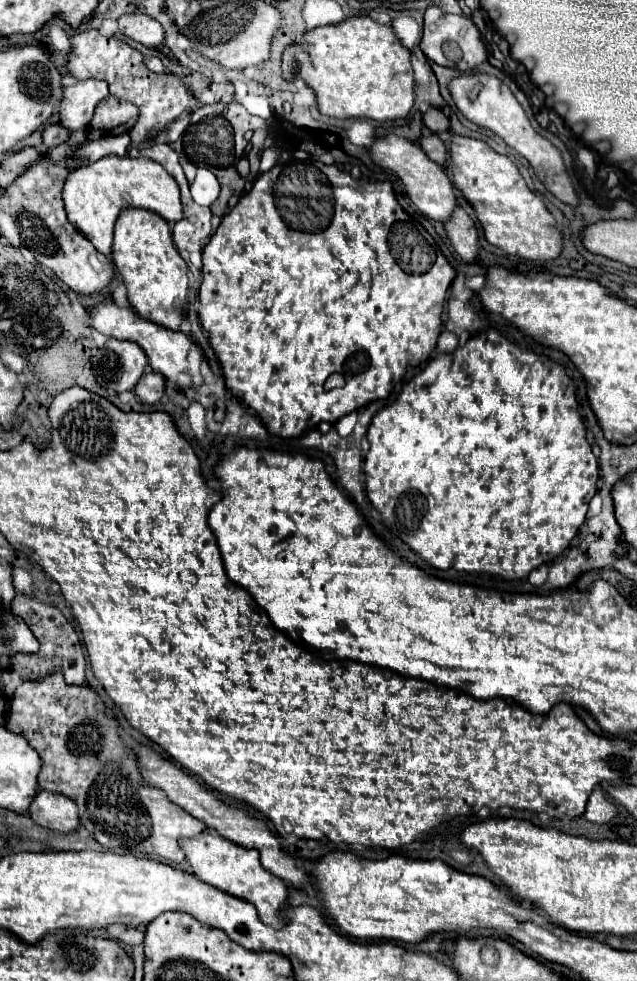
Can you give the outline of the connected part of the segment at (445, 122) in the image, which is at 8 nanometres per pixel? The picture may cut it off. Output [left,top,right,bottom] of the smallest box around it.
[424,109,450,133]

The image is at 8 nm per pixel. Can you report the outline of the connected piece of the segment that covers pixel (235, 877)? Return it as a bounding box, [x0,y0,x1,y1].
[180,829,288,927]

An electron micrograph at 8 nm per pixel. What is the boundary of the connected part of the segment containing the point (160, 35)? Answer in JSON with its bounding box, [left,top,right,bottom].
[118,13,166,47]

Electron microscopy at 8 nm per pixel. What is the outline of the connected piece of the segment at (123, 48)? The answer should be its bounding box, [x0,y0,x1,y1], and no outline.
[68,29,192,145]

